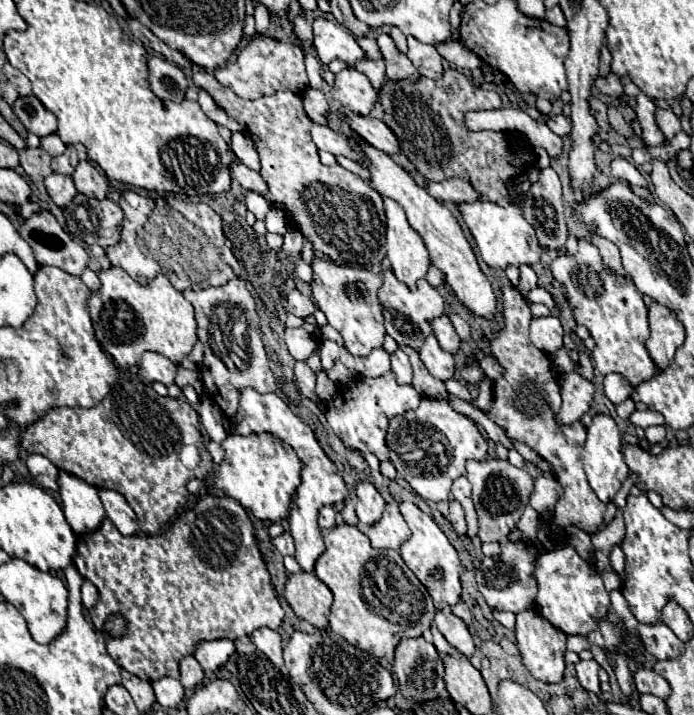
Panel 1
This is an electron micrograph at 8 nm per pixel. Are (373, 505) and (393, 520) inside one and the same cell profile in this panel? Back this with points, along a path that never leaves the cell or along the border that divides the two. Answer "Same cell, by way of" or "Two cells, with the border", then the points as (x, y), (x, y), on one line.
Two cells, with the border (364, 528), (372, 527), (373, 525), (375, 525), (376, 522), (380, 521), (387, 500)

